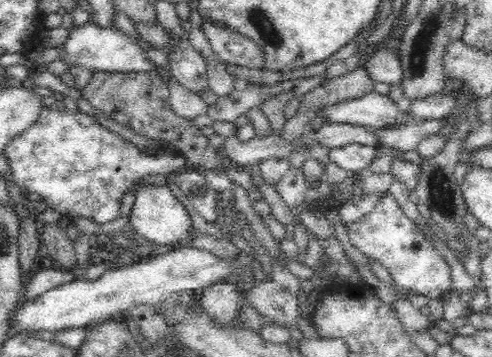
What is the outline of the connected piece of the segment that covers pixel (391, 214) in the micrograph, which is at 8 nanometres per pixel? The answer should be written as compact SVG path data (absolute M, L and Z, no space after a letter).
M390 193L360 219L351 221L348 226L343 225L347 229L350 244L369 260L388 270L401 292L423 295L432 300L440 300L444 294L452 292L449 264L414 221L402 213L400 205Z

